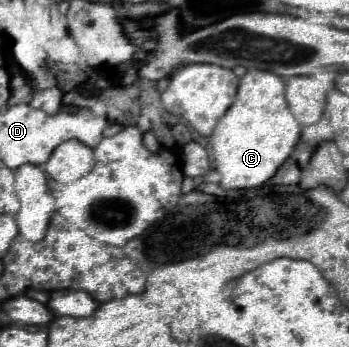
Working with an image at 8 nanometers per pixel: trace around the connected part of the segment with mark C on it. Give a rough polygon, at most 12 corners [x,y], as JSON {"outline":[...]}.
{"outline":[[248,71],[210,135],[224,189],[266,183],[300,123],[284,79]]}

